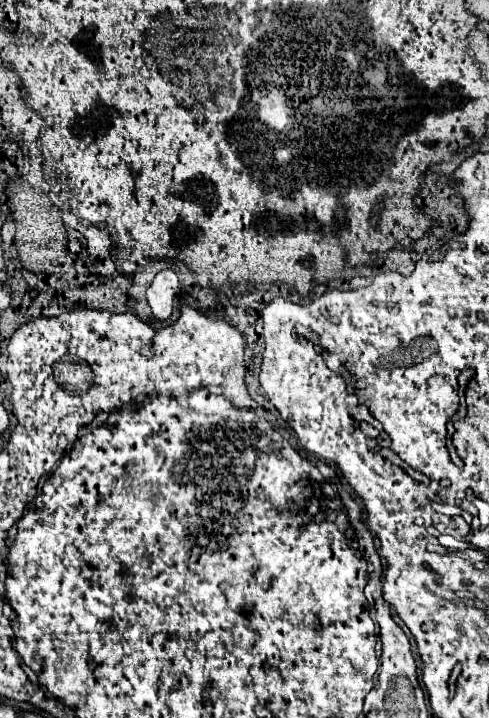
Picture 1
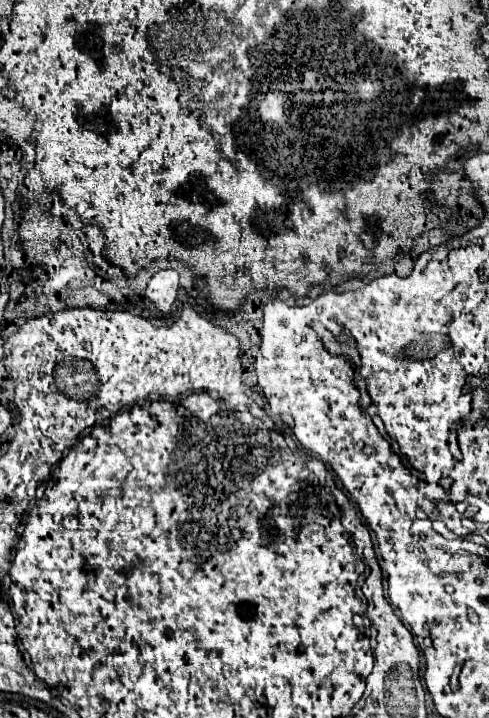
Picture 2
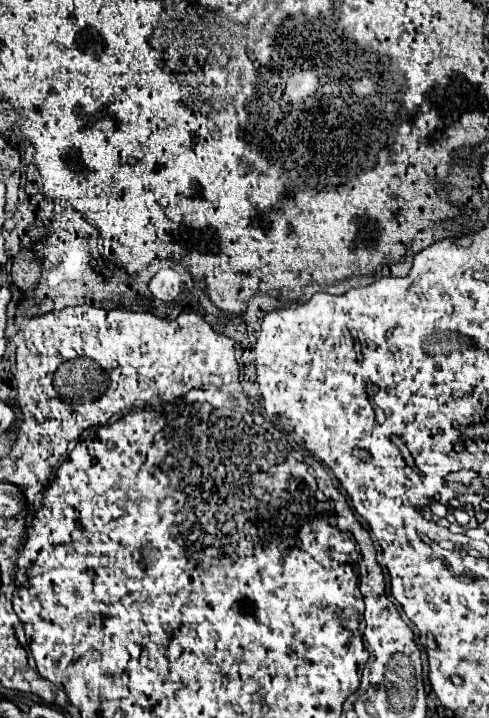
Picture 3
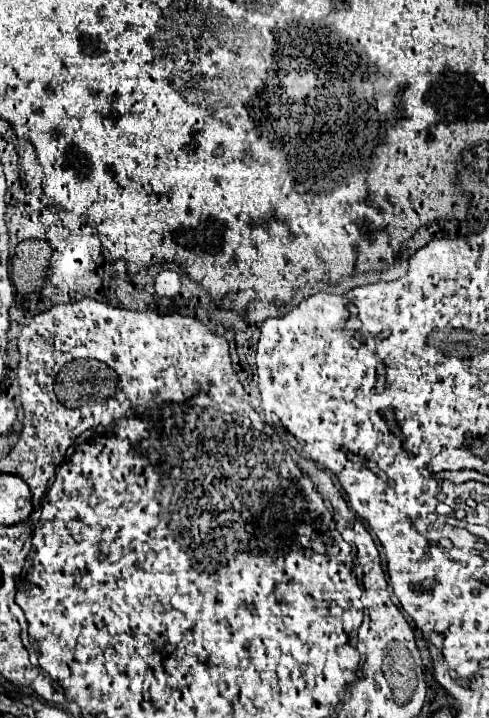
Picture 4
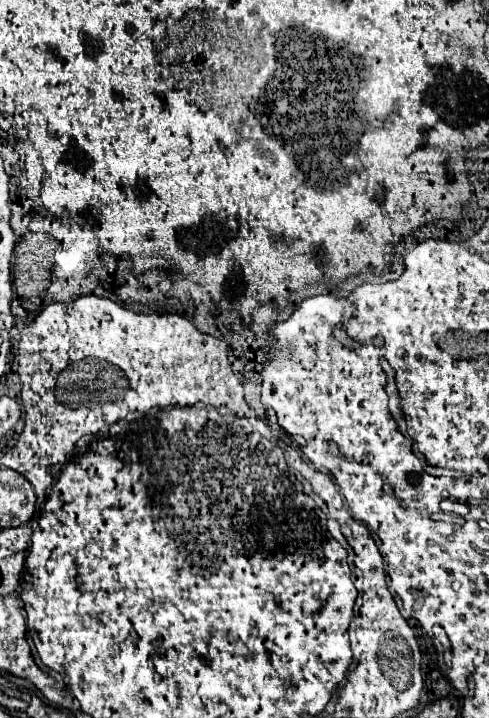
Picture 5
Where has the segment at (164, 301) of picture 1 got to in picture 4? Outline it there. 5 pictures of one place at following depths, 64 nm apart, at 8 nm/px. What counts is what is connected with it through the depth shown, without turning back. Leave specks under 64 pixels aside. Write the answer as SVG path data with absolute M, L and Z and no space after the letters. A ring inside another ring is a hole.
M162 270L154 280L154 290L158 296L176 296L180 290L180 276L174 270Z

